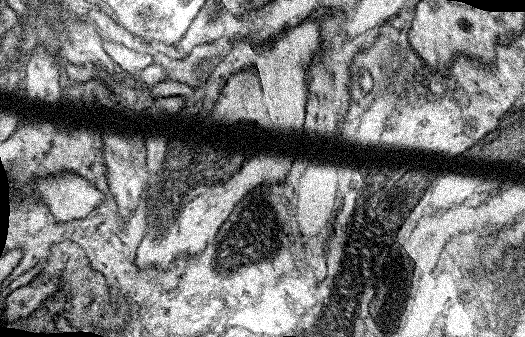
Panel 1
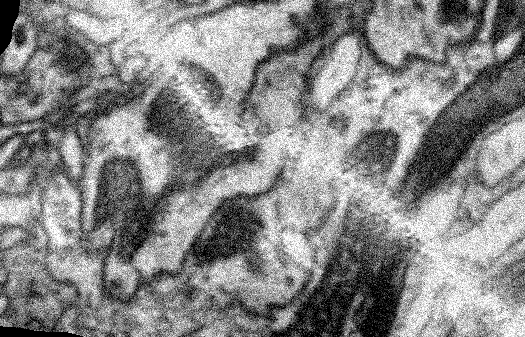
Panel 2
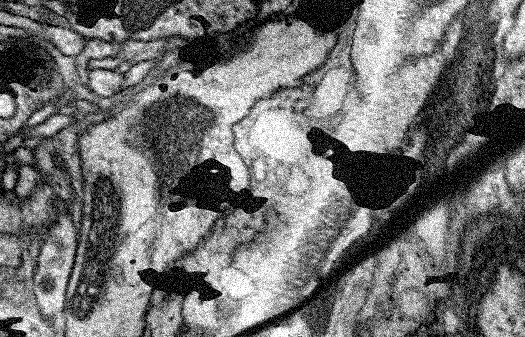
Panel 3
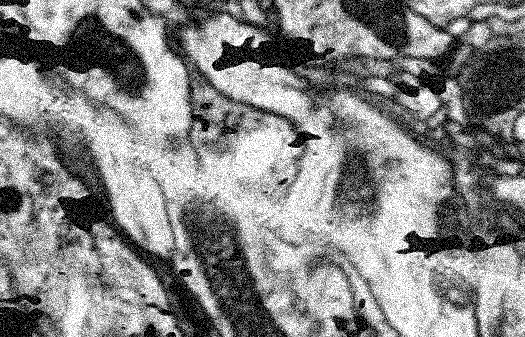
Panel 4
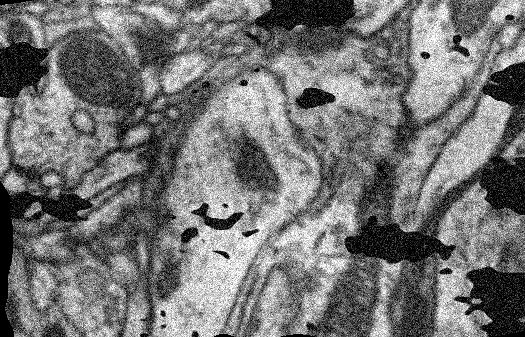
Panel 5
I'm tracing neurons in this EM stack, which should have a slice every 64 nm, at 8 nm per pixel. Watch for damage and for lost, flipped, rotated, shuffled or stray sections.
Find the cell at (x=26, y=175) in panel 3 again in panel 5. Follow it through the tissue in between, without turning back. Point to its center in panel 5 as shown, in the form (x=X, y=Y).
(x=117, y=167)

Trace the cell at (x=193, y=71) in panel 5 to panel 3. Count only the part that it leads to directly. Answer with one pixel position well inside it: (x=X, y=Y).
(x=102, y=83)

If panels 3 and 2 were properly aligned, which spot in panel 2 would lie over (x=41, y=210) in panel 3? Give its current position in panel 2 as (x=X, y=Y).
(x=42, y=191)

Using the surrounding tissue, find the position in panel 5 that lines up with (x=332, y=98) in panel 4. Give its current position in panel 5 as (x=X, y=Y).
(x=261, y=55)

